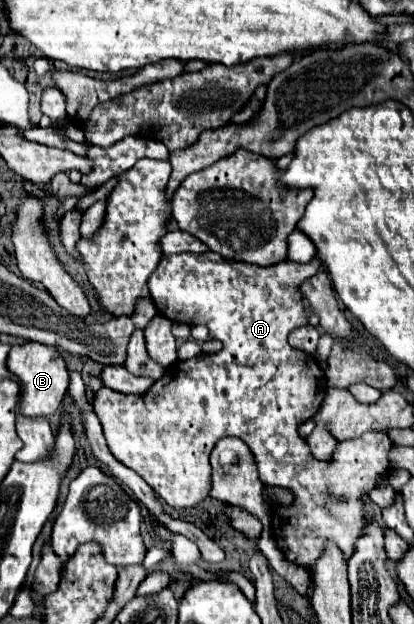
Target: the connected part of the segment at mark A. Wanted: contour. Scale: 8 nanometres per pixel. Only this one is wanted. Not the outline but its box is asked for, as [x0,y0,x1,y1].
[92,251,392,575]

